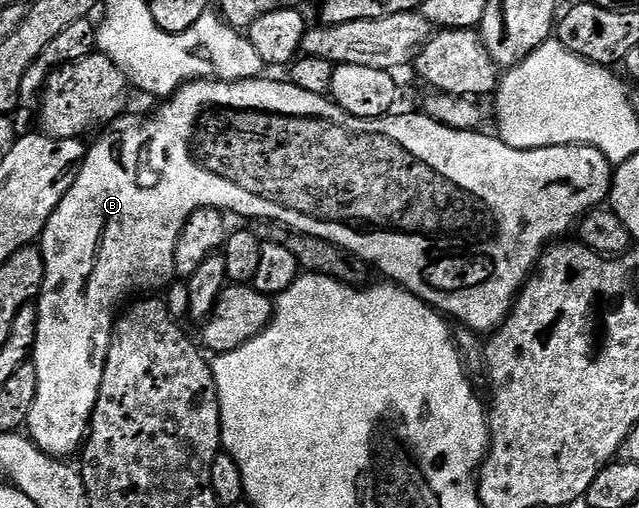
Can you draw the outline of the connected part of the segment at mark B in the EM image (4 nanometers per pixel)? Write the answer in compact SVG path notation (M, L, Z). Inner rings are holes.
M267 79L192 80L190 84L183 85L174 94L166 97L160 103L163 105L144 124L127 124L124 128L115 128L112 132L105 133L95 145L92 143L88 147L81 170L73 186L69 186L69 194L65 194L57 210L53 210L41 237L45 258L45 278L37 297L39 321L33 353L33 363L37 370L37 398L33 402L33 410L29 410L25 428L31 439L35 441L35 445L47 455L71 458L67 456L73 455L74 452L76 455L80 451L91 426L91 415L97 406L101 378L105 374L105 362L109 354L117 313L132 298L140 294L154 293L151 292L154 288L166 289L176 279L175 251L179 235L187 225L188 218L197 210L218 208L224 214L236 212L239 216L248 216L251 222L274 222L293 228L296 232L325 238L337 247L357 254L372 269L380 268L387 275L384 277L388 281L407 289L412 296L419 297L432 308L446 314L452 321L459 320L455 322L462 327L472 328L474 332L480 334L490 334L496 328L500 328L507 315L511 313L511 308L515 305L515 297L522 292L524 284L535 271L535 265L539 263L539 258L545 249L560 238L566 237L563 235L570 228L572 231L580 218L600 207L610 197L613 165L605 158L605 154L601 154L601 150L588 144L517 150L510 148L506 142L499 139L498 135L486 136L483 130L450 128L418 111L417 113L407 112L404 116L388 114L377 120L366 120L349 115L327 96L309 94L309 90L301 90L301 86L292 84L286 79L283 79L284 81Z

